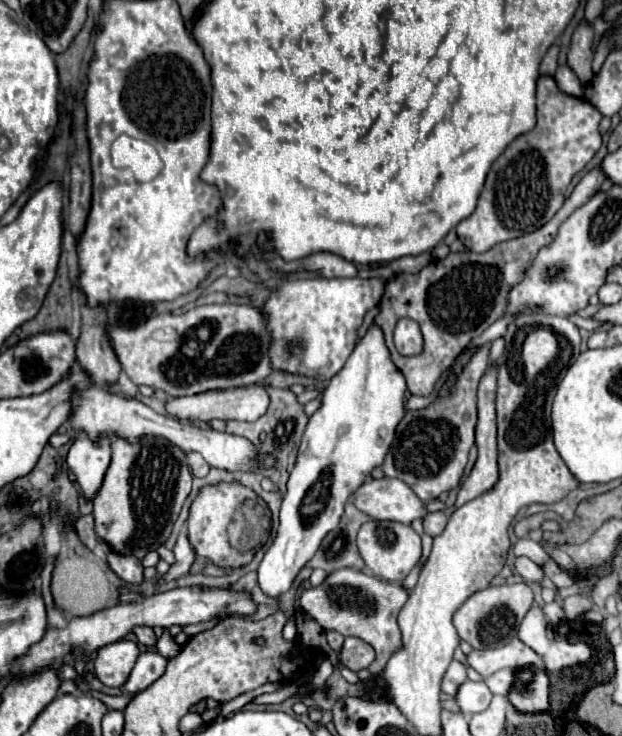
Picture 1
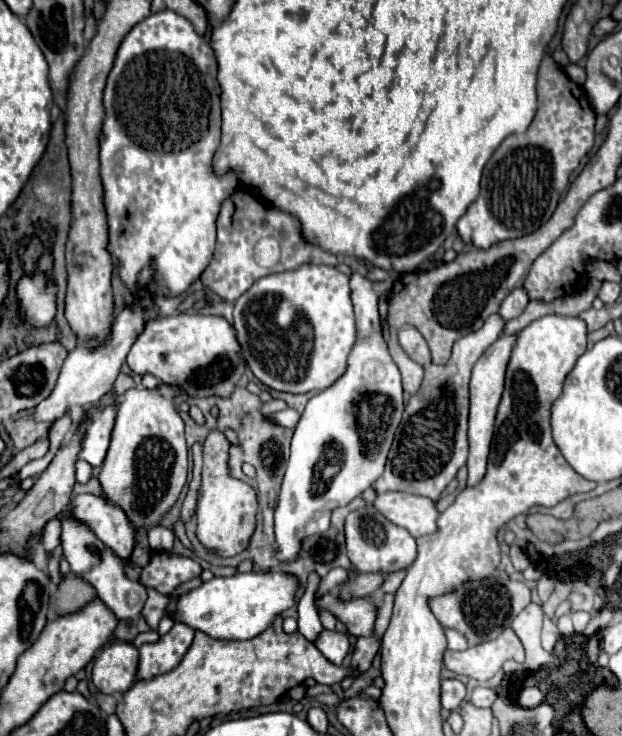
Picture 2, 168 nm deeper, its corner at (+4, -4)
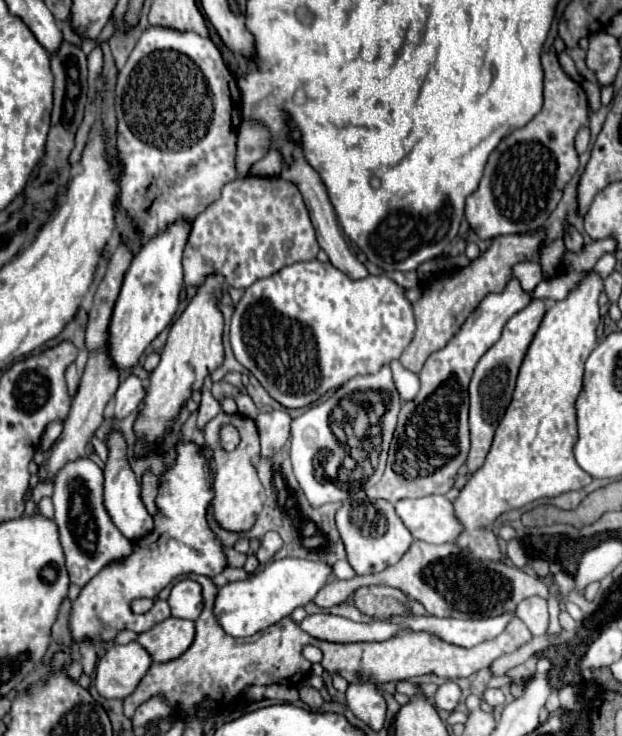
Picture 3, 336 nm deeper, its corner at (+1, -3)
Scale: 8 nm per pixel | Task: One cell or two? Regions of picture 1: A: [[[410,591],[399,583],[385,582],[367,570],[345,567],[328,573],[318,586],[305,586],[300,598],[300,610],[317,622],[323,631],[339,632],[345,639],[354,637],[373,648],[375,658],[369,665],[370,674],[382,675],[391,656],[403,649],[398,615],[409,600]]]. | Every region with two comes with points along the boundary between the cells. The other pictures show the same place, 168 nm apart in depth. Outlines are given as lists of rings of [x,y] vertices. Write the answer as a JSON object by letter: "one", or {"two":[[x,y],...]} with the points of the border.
{"A":"one"}

